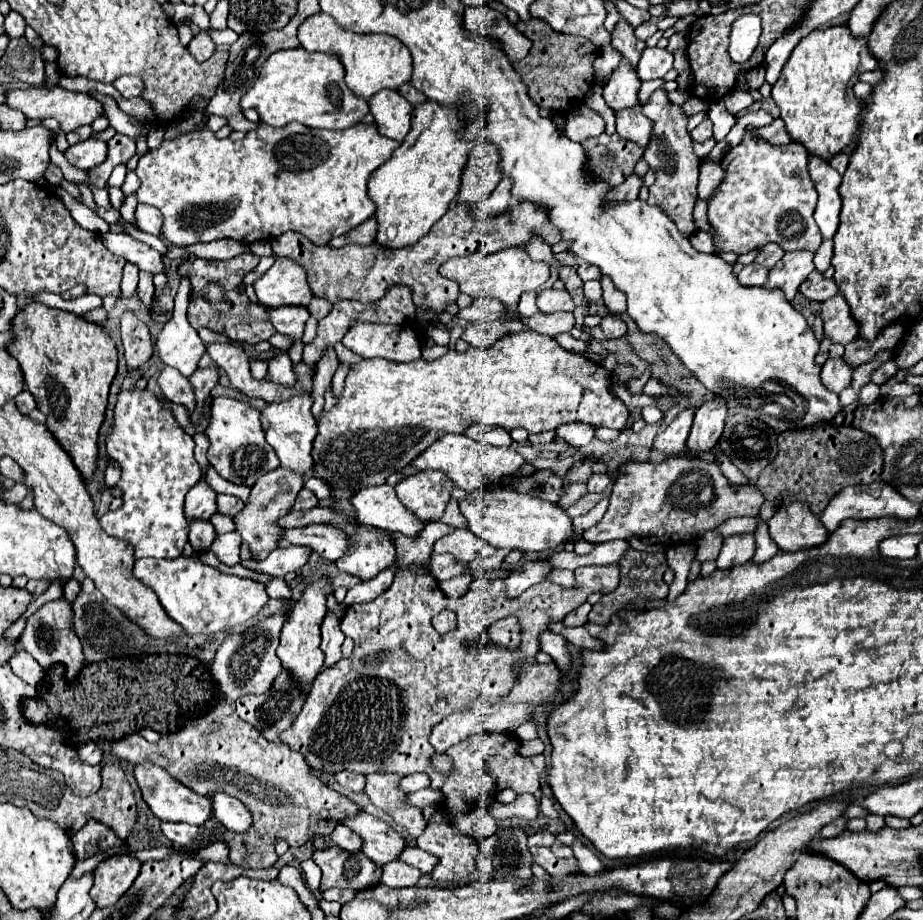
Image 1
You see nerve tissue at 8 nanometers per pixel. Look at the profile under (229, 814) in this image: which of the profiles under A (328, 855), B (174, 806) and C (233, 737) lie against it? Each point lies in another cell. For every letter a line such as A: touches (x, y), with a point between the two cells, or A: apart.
A: apart
B: touches (211, 807)
C: touches (242, 804)

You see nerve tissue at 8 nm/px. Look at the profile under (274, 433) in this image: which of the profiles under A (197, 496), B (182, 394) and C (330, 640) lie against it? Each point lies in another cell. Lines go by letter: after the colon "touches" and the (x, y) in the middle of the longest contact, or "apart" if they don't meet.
A: apart
B: apart
C: apart

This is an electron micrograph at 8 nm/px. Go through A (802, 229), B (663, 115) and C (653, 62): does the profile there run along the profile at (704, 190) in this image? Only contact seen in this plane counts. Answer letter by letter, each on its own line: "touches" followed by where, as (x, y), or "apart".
A: touches (719, 182)
B: touches (698, 178)
C: apart

